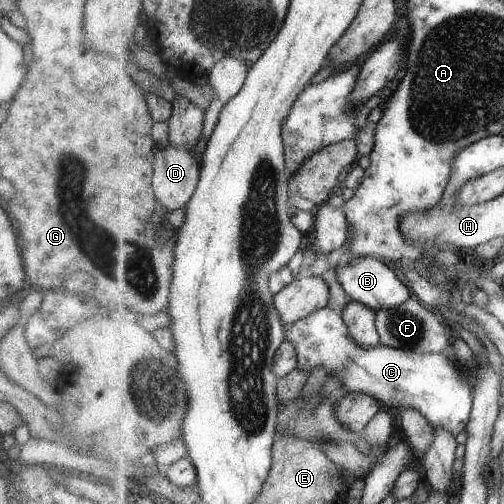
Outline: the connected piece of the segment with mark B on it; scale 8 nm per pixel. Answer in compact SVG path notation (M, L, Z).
M359 258L358 261L341 265L336 270L337 281L340 283L343 291L352 301L361 302L369 306L371 310L379 312L381 308L397 308L411 300L411 290L397 278L397 274L377 258Z

